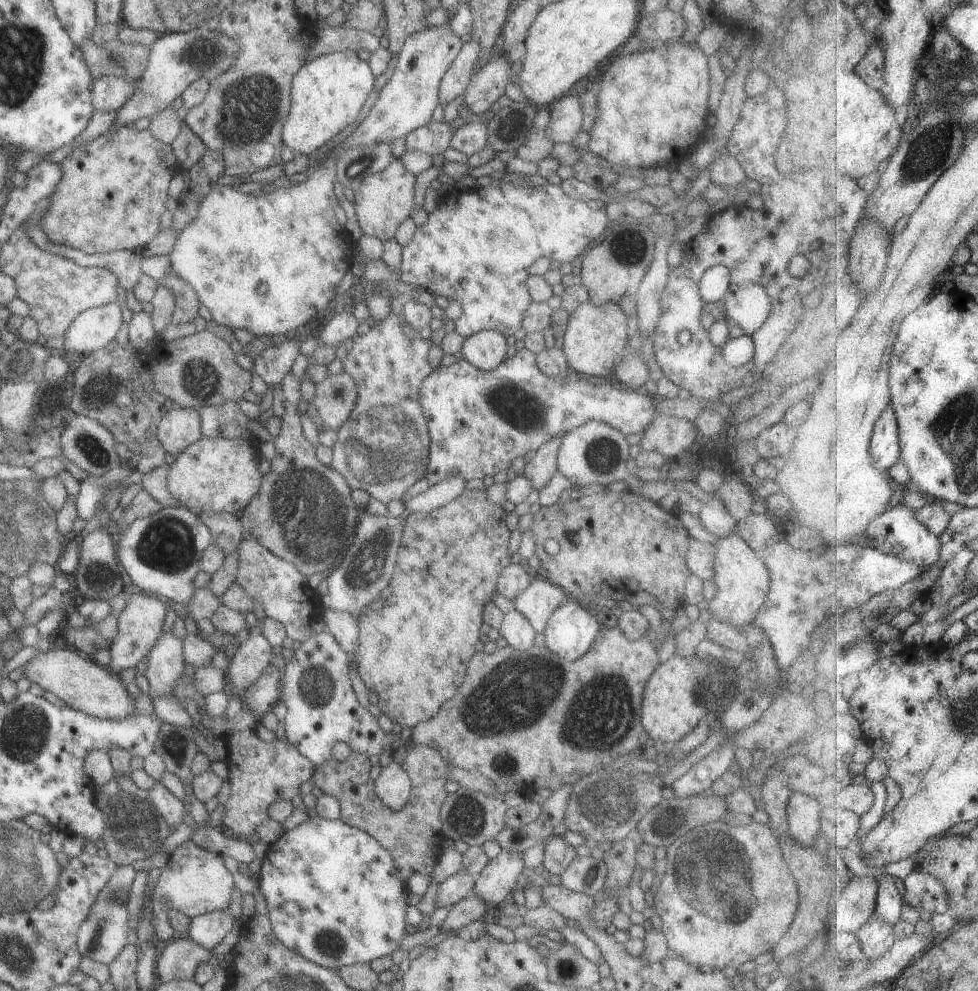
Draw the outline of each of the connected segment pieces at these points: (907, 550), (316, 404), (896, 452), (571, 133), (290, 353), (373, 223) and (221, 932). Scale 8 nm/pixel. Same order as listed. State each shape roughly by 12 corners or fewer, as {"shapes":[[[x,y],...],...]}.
{"shapes":[[[902,504],[875,518],[862,544],[939,564],[940,535]],[[347,373],[327,375],[310,403],[322,424],[347,424],[356,386]],[[889,406],[870,442],[882,471],[900,460],[900,430]],[[571,91],[549,105],[544,135],[570,143],[580,131],[578,94]],[[286,337],[252,359],[267,386],[290,372],[299,342]],[[398,158],[352,192],[357,226],[382,243],[414,206]],[[227,910],[190,919],[185,936],[211,950],[229,932]]]}

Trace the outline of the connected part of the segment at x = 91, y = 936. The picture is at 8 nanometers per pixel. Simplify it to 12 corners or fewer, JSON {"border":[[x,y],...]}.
{"border":[[114,868],[77,929],[82,957],[108,965],[127,943],[135,872]]}

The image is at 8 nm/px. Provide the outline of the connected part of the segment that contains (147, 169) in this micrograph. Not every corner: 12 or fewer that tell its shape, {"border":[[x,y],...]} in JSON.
{"border":[[112,128],[67,150],[37,224],[88,255],[160,229],[170,144]]}

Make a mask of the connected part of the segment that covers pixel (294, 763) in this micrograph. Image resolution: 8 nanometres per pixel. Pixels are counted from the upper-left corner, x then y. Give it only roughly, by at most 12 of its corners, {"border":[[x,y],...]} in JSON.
{"border":[[226,737],[221,824],[252,839],[313,766],[287,739]]}

